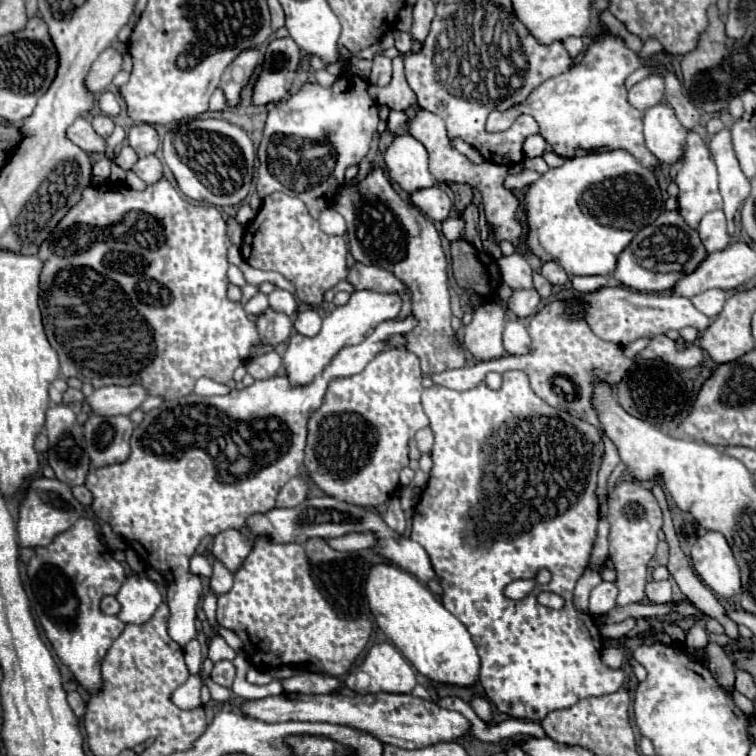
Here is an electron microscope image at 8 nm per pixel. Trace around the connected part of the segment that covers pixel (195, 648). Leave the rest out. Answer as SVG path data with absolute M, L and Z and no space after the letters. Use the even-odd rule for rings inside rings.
M192 639L186 647L184 647L184 655L186 655L186 665L190 669L190 673L198 673L202 667L202 653L200 653L200 645L196 639Z

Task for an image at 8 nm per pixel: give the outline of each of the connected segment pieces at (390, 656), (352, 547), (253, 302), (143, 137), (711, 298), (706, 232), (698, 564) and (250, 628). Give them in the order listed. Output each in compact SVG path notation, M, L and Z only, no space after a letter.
M390 643L374 645L358 669L372 677L370 693L410 693L416 685L412 665Z
M350 533L338 539L326 539L330 547L338 551L356 551L356 549L368 549L376 543L376 537L372 533Z
M258 293L256 297L252 297L248 303L246 303L246 313L248 315L258 315L258 313L262 313L264 309L268 307L268 297L264 295L264 293Z
M136 123L128 131L128 145L138 153L138 157L146 157L146 155L156 153L156 149L160 145L160 137L152 125Z
M708 289L708 291L700 293L700 295L694 295L690 301L698 311L706 313L708 317L716 317L724 307L726 293L722 289Z
M710 211L702 217L700 225L698 225L698 233L706 245L708 253L720 251L724 247L730 245L730 237L726 233L726 217L722 211Z
M708 531L692 545L692 563L706 587L718 597L736 597L740 587L740 569L722 533Z
M260 535L252 541L252 551L234 573L234 587L218 597L216 621L232 629L244 643L242 651L260 671L270 671L282 665L308 665L310 673L342 677L348 675L356 657L364 651L370 641L372 623L368 619L340 619L332 605L322 597L310 575L310 557L306 557L304 545L300 543L272 543L270 537Z

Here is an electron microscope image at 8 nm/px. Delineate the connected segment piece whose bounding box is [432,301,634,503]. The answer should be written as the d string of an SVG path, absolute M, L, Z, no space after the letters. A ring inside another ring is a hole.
M554 301L546 307L542 307L540 313L536 313L530 323L528 323L528 333L530 333L530 353L522 355L522 357L512 357L512 355L504 355L500 359L492 359L492 361L480 361L472 367L462 367L462 369L452 369L452 371L442 371L432 375L432 381L436 385L448 387L448 389L456 389L456 391L466 391L476 387L480 381L484 381L484 375L488 371L496 371L496 373L506 373L512 369L524 371L530 379L530 387L532 391L544 399L548 405L568 411L572 417L578 417L590 425L594 425L602 437L604 443L604 457L602 457L602 465L598 471L598 501L604 501L604 493L606 493L606 479L612 473L612 469L620 463L618 457L618 449L616 445L604 435L604 431L600 429L600 421L598 415L594 413L592 405L590 405L590 393L592 393L592 381L596 377L604 377L610 383L618 383L624 375L624 371L634 363L634 359L626 359L622 355L622 347L616 343L608 343L598 339L590 327L586 325L586 321L566 321L564 319L564 311L566 305L562 301Z

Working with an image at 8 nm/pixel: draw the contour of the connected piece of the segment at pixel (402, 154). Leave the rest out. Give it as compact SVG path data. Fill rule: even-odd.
M412 135L394 137L392 145L384 153L384 161L392 179L406 193L414 193L436 185L436 179L428 171L426 149Z

